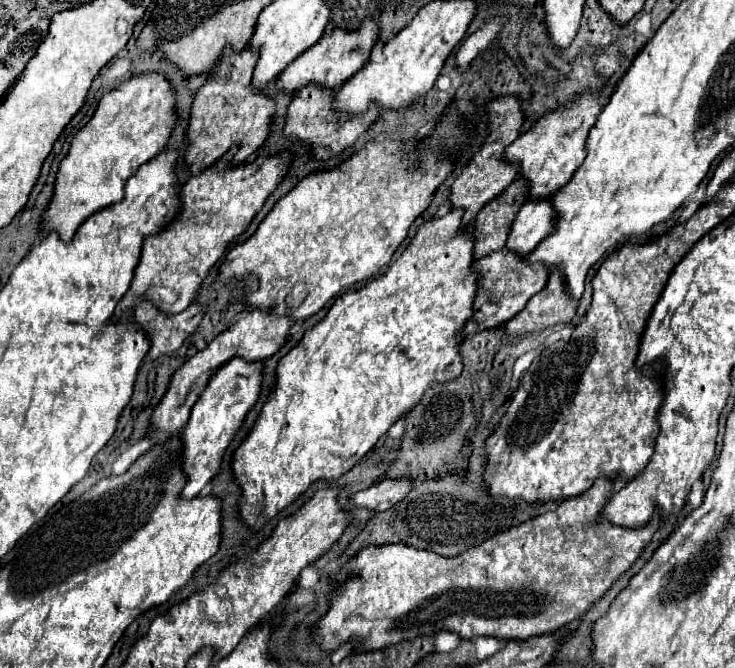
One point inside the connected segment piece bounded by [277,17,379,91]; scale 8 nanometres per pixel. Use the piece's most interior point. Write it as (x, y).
(340, 53)

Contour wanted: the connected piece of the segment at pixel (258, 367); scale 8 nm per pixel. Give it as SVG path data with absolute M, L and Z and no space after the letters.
M231 359L211 377L207 389L201 393L201 397L197 399L197 403L191 411L189 423L185 425L185 429L181 433L181 441L185 445L183 469L189 475L189 481L185 485L185 489L181 491L181 497L193 499L217 475L227 447L231 445L233 437L241 429L249 409L259 399L263 375L265 375L263 361L245 363L245 359Z

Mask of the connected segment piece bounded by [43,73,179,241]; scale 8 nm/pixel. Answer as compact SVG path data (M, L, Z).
M139 73L107 91L93 119L77 133L69 153L59 165L55 195L43 217L43 231L57 229L61 239L73 239L77 227L101 207L113 205L125 195L125 181L137 169L167 147L177 123L177 93L163 73Z

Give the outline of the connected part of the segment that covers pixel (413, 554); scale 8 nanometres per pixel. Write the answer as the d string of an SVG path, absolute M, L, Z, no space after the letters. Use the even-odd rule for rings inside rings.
M597 477L593 487L573 499L561 503L555 511L547 511L507 533L493 535L489 541L473 547L459 557L441 557L431 551L421 551L409 545L393 543L363 549L347 569L359 577L349 579L335 595L329 613L315 625L317 641L327 651L337 649L347 641L357 641L359 649L383 649L401 641L411 641L417 635L431 635L447 629L473 639L491 635L495 639L527 639L559 631L563 625L585 615L607 589L637 561L643 547L659 529L659 511L645 529L625 529L601 517L605 503L613 493L613 479Z

